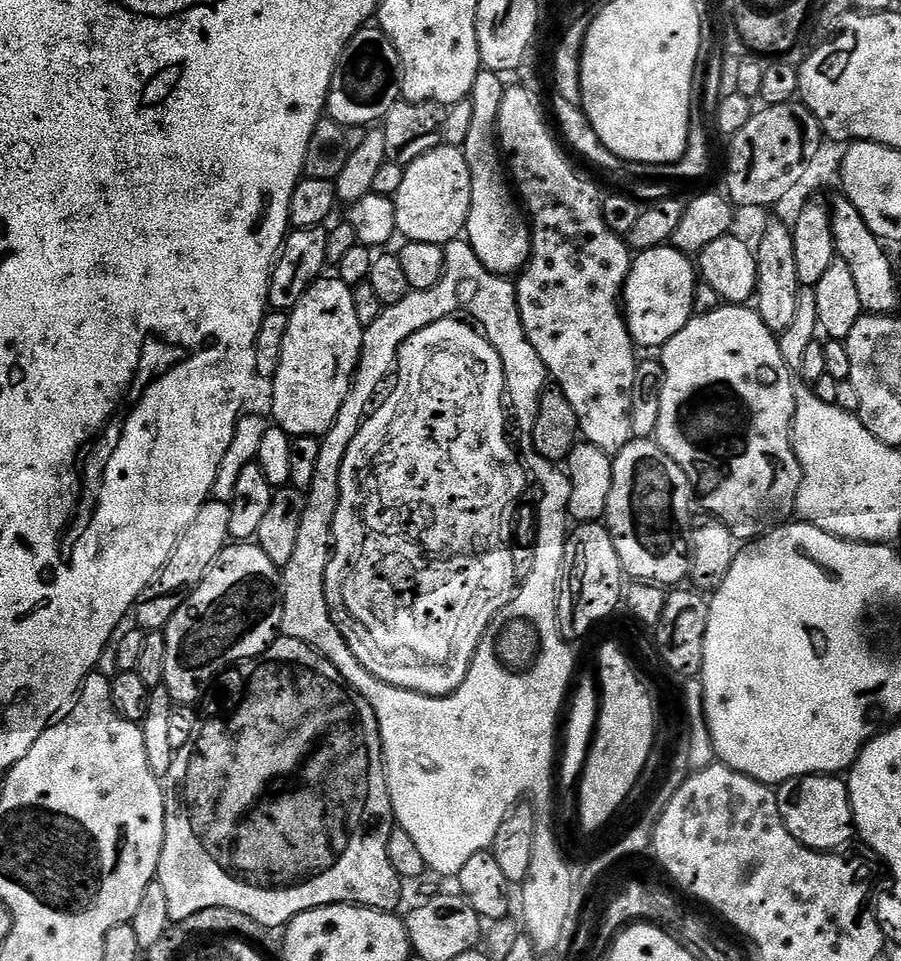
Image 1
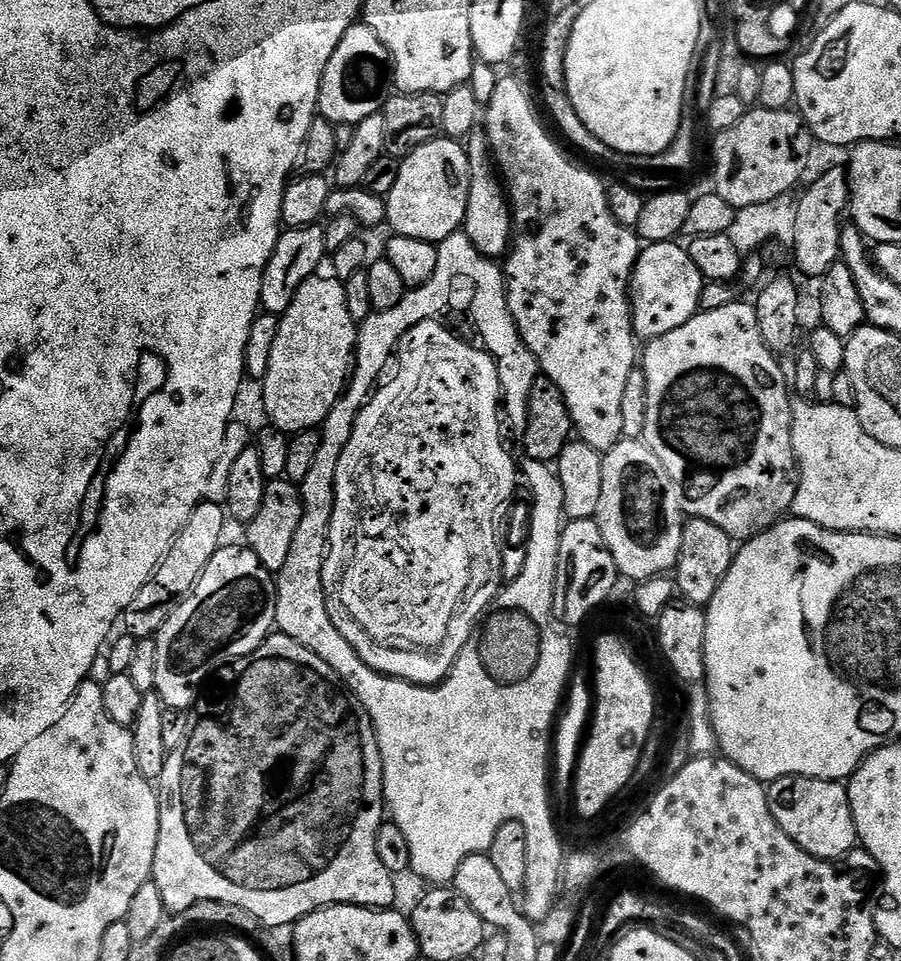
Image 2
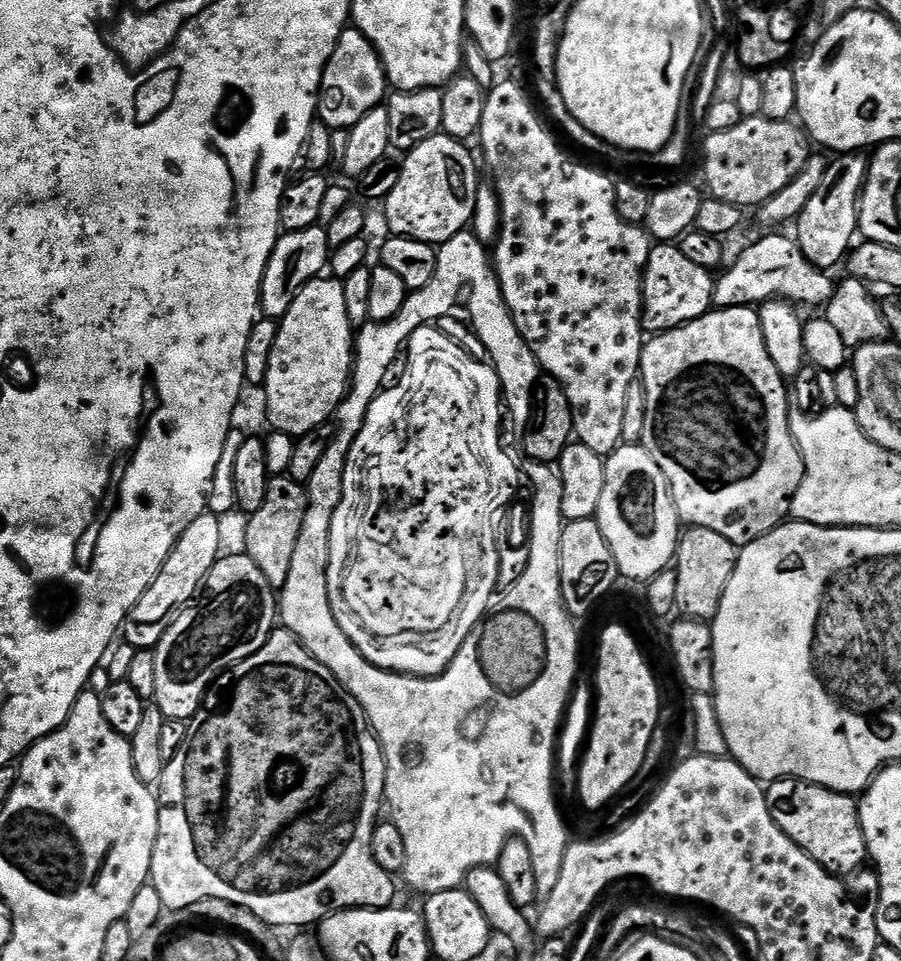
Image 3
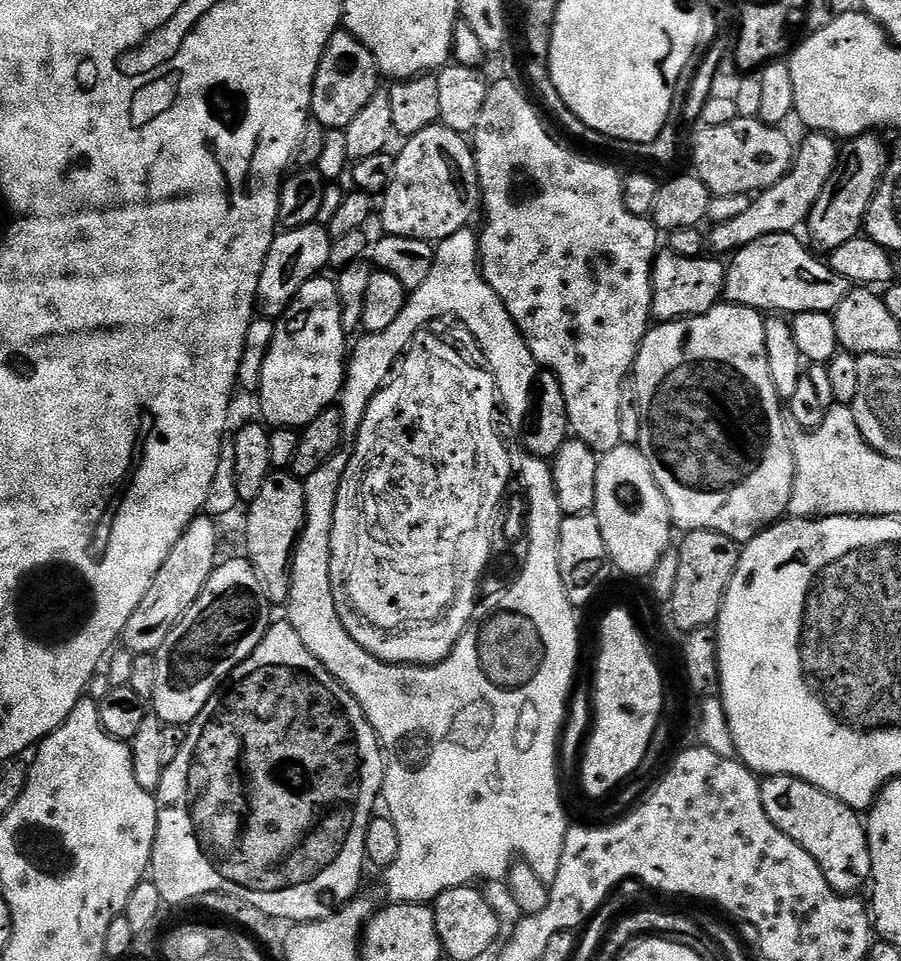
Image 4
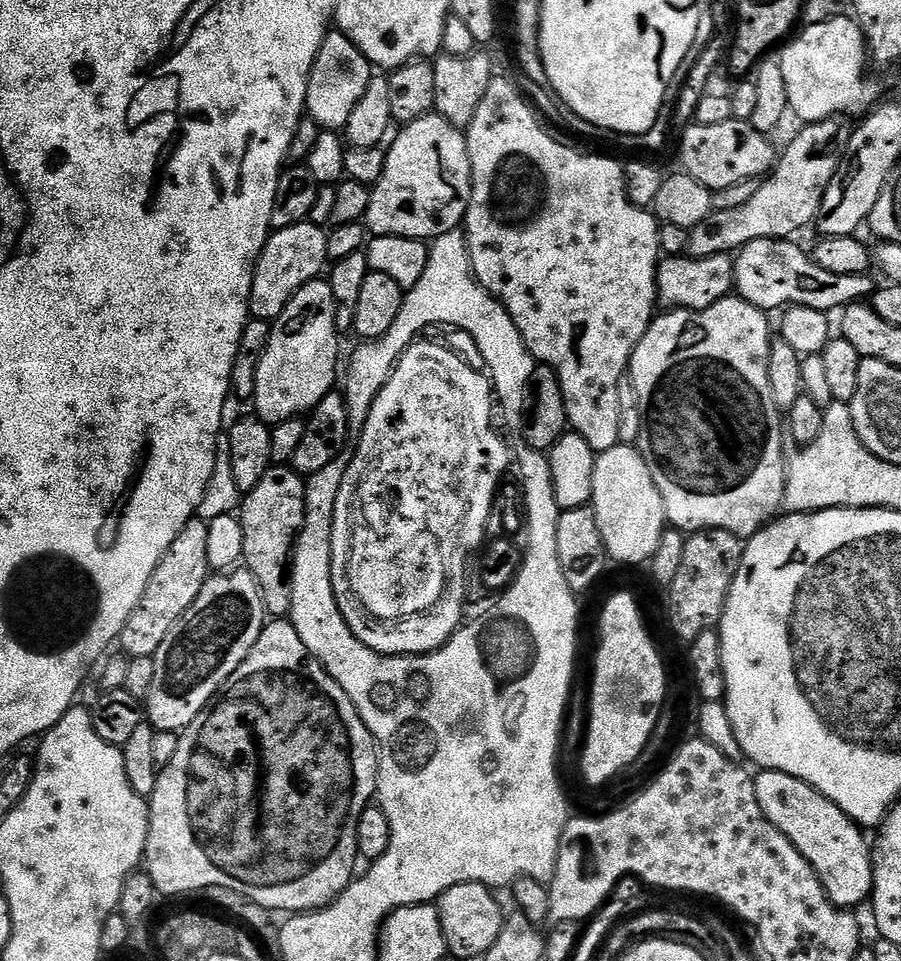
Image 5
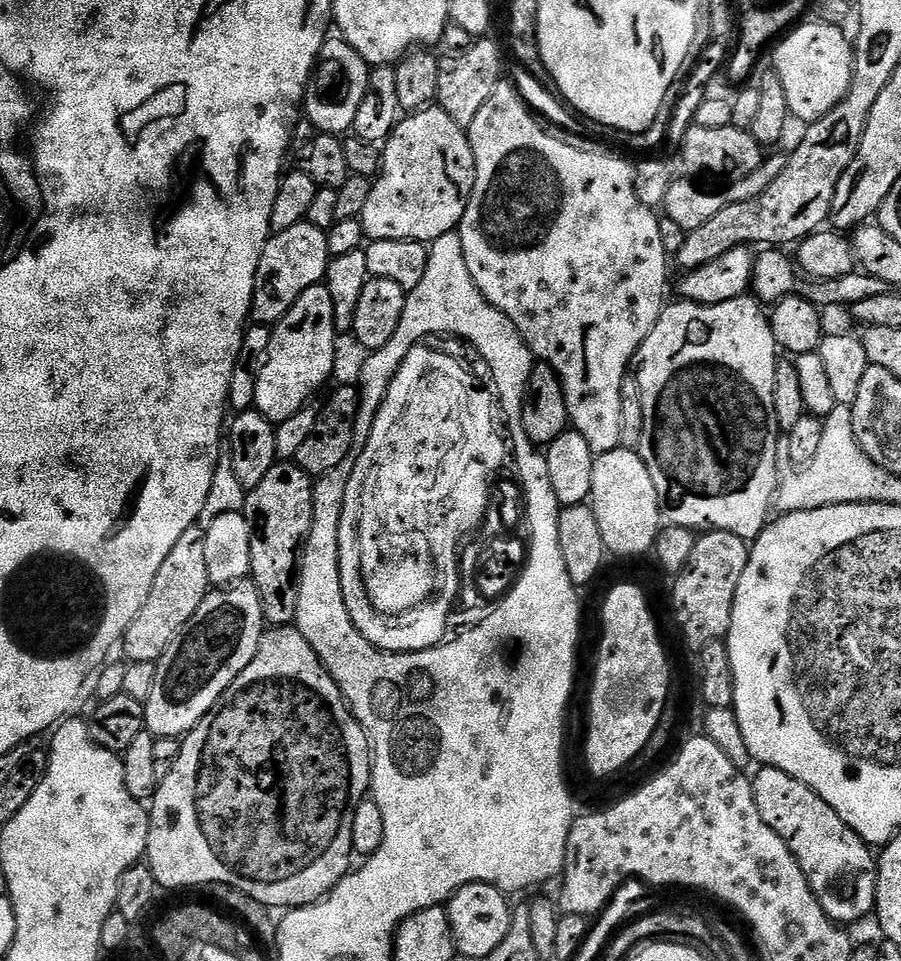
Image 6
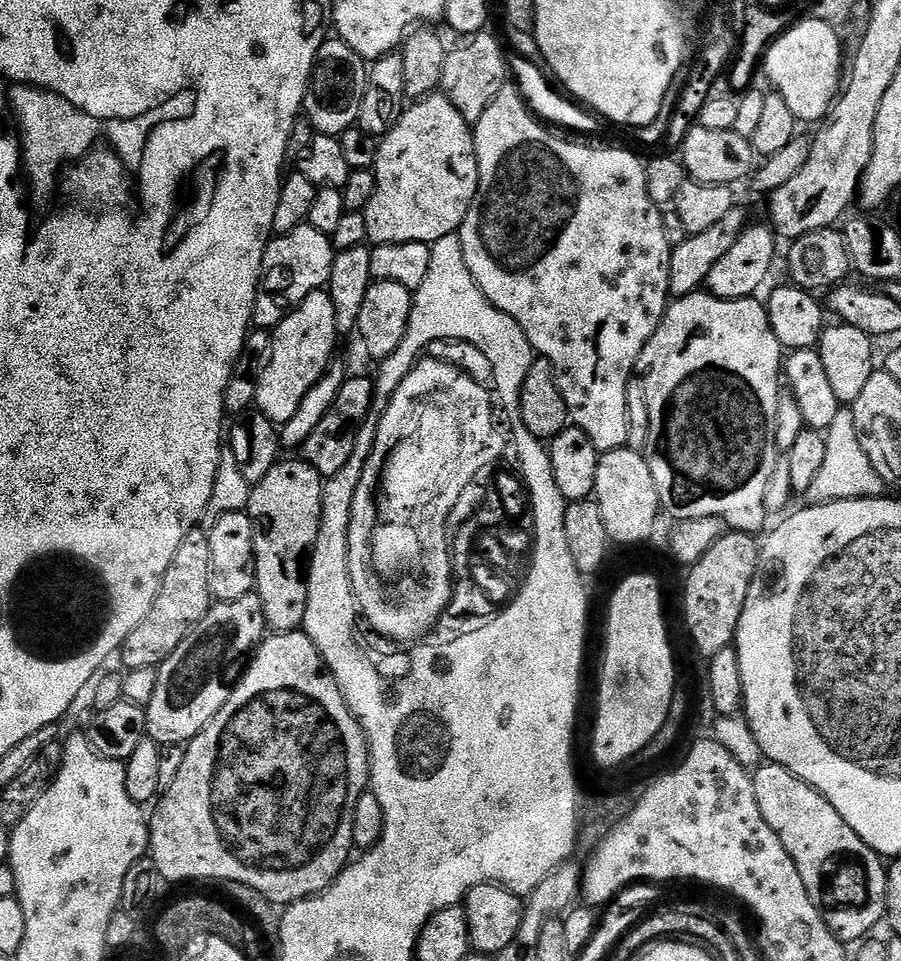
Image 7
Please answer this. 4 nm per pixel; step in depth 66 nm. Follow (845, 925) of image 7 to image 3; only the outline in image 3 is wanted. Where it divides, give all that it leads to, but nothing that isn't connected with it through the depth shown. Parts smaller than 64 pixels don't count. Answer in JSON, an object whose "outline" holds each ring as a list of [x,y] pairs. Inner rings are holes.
{"outline":[[[791,778],[771,781],[767,785],[766,795],[774,822],[778,822],[782,831],[826,871],[848,878],[851,872],[863,866],[864,860],[866,864],[868,847],[862,834],[860,806],[855,795]]]}

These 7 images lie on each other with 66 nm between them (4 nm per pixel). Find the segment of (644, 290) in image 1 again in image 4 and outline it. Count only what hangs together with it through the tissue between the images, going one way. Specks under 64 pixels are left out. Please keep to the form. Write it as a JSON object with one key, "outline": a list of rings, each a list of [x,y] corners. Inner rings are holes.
{"outline":[[[664,250],[657,255],[652,265],[652,314],[657,321],[687,320],[690,316],[701,316],[721,303],[724,294],[724,274],[726,271],[723,263],[716,260],[706,260],[694,256],[681,256],[680,254]]]}

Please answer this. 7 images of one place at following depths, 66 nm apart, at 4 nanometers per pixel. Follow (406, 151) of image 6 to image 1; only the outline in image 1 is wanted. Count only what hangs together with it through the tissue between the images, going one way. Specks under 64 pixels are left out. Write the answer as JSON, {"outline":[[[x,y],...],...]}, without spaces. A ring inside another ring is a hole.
{"outline":[[[441,146],[422,154],[404,169],[402,186],[398,186],[396,230],[408,242],[430,242],[441,246],[457,239],[468,227],[470,214],[470,166],[459,148]]]}

